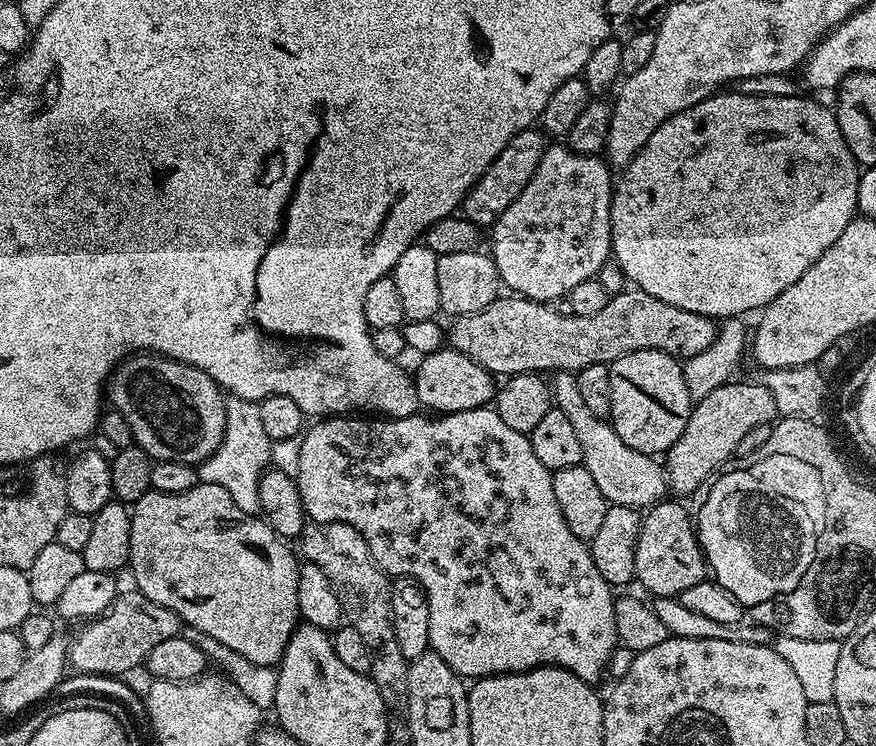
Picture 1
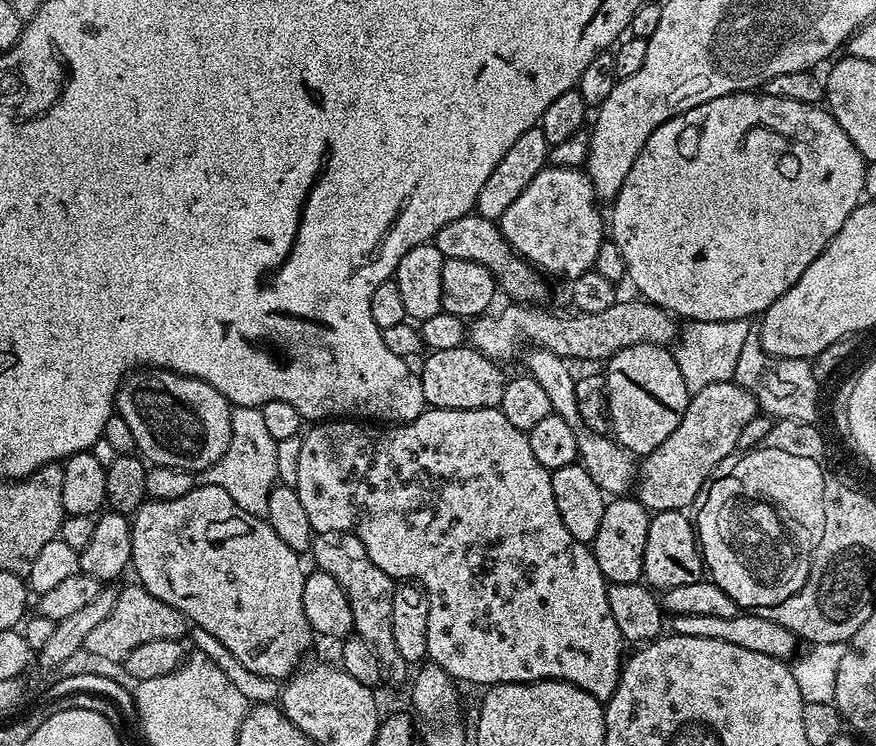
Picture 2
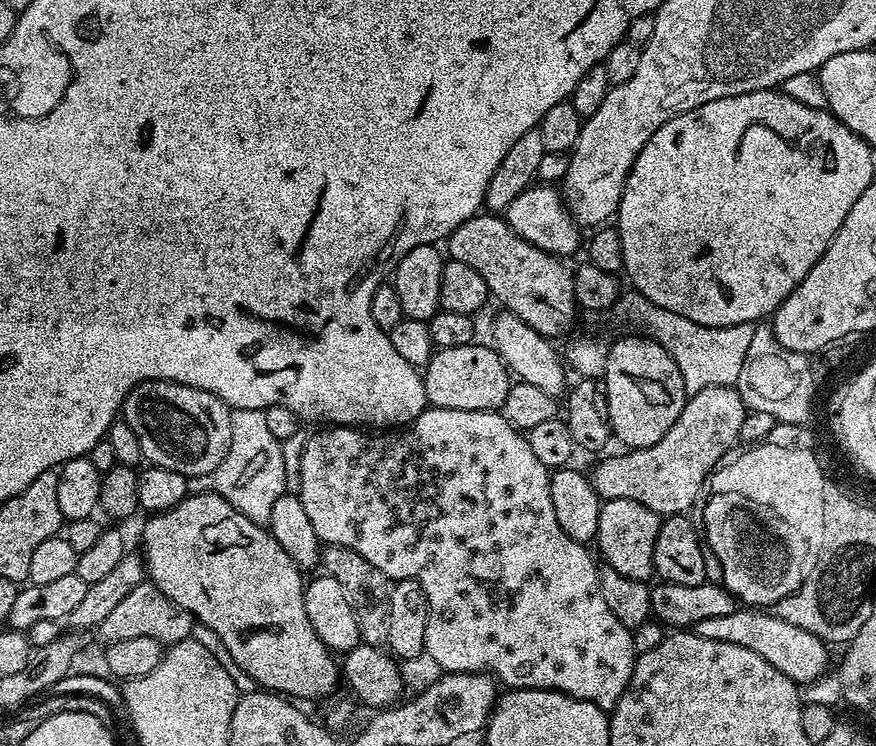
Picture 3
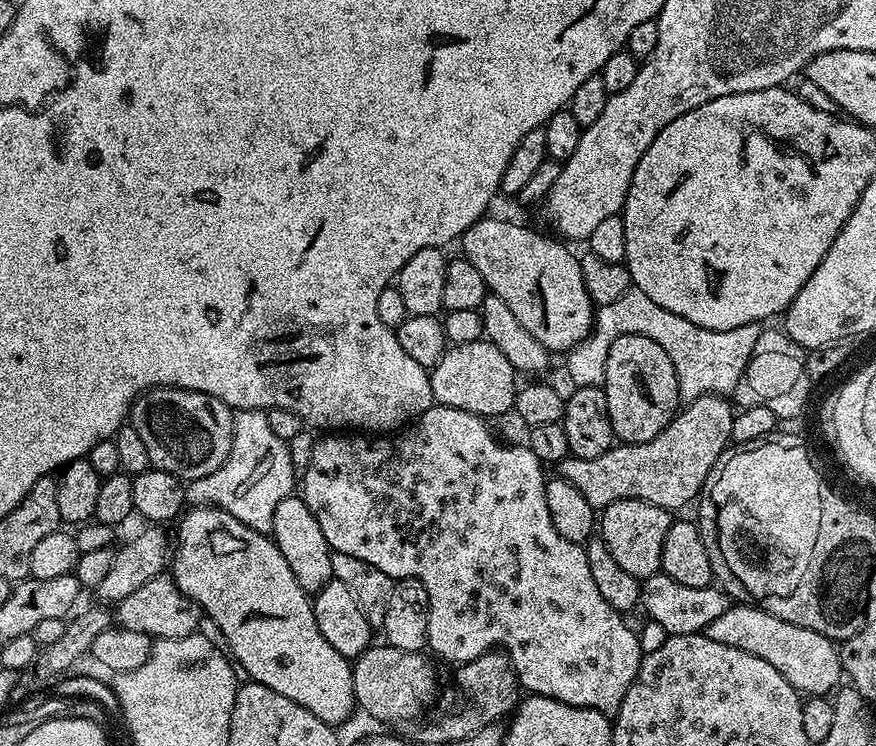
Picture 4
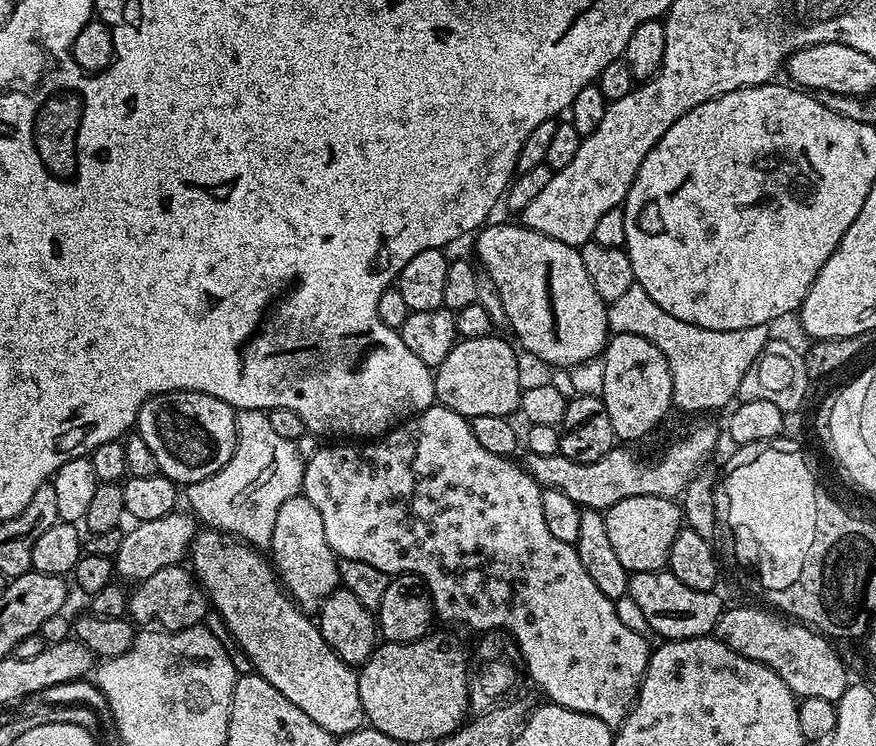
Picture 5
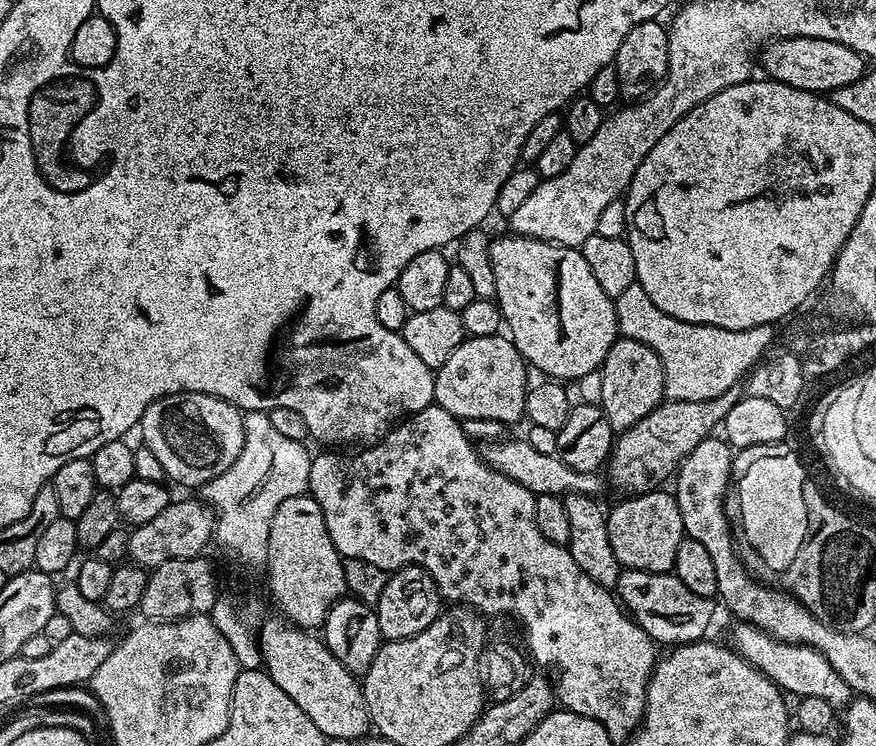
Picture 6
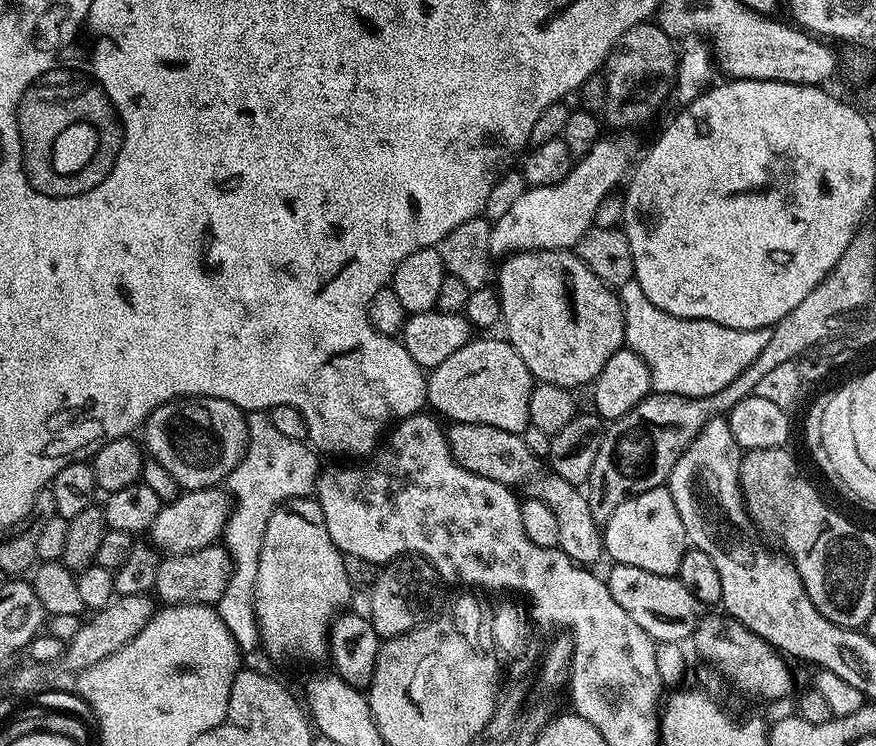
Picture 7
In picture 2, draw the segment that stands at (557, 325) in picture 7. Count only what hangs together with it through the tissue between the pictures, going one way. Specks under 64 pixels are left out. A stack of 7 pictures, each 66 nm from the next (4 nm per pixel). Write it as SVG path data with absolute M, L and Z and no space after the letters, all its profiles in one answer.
M475 214L454 218L454 222L446 222L446 226L438 230L434 243L445 260L466 258L466 262L478 262L486 266L486 270L496 279L499 291L503 295L505 292L513 301L536 306L542 302L539 300L548 296L549 281L513 250L510 242L506 242L506 238L501 234L500 225L495 220L487 220Z

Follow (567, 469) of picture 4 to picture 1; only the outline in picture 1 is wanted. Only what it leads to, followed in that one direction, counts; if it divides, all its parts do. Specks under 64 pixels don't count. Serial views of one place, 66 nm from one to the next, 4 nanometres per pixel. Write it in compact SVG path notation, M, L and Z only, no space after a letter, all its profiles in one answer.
M736 383L718 386L718 390L710 390L706 398L695 401L682 438L678 438L678 442L668 449L666 471L671 491L676 491L677 497L691 497L700 486L707 484L714 474L719 473L720 468L736 456L738 442L742 442L742 437L754 430L754 426L772 424L777 419L774 394L770 394L764 384Z

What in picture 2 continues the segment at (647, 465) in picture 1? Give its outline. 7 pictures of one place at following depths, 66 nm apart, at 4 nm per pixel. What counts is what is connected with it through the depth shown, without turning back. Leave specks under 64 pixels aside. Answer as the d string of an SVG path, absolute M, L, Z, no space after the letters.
M529 347L527 349L528 357L525 358L524 364L527 375L534 378L534 382L538 382L538 386L542 386L542 390L550 398L550 406L553 413L562 418L566 418L570 430L576 432L576 441L578 442L578 460L583 464L584 469L590 474L590 478L594 478L594 482L598 482L600 489L609 497L620 498L625 495L624 492L633 487L634 481L638 476L638 460L632 453L620 447L611 435L603 432L590 432L586 425L582 414L578 410L578 394L576 393L577 377L572 376L569 361L564 357L546 352L542 348Z

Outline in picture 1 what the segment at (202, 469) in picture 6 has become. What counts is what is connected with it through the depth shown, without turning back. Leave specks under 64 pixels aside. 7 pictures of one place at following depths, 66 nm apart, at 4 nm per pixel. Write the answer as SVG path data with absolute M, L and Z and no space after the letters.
M133 354L121 360L110 377L110 400L111 396L111 407L122 414L126 422L130 422L134 444L153 461L186 462L199 466L206 458L210 458L210 454L214 454L214 450L218 450L224 437L225 393L214 382L214 378L210 378L210 374L202 374L202 370L183 364L181 360L155 354Z

